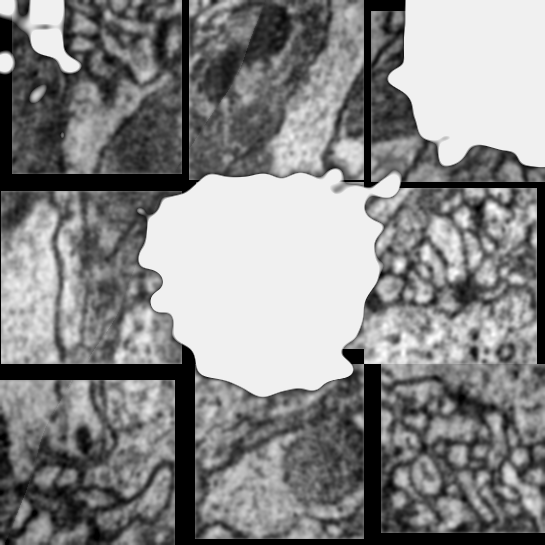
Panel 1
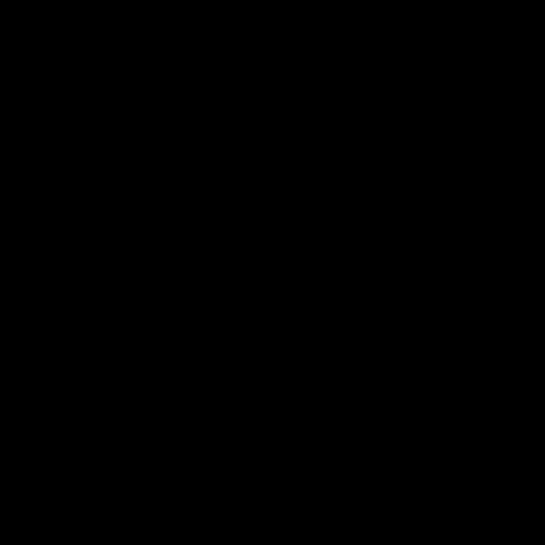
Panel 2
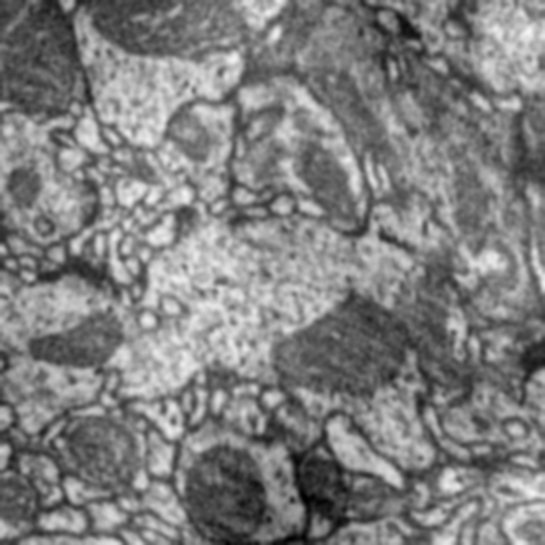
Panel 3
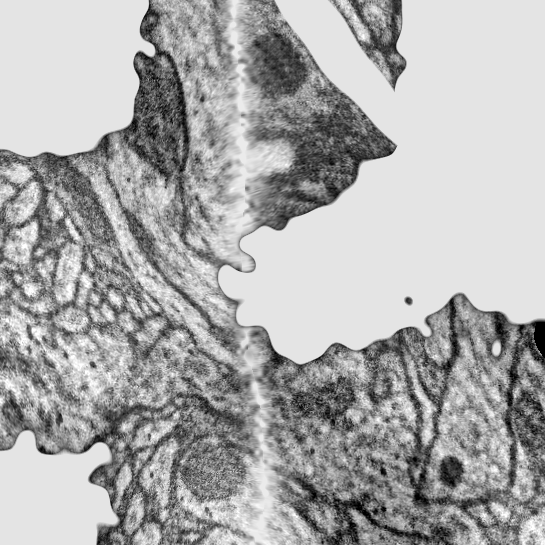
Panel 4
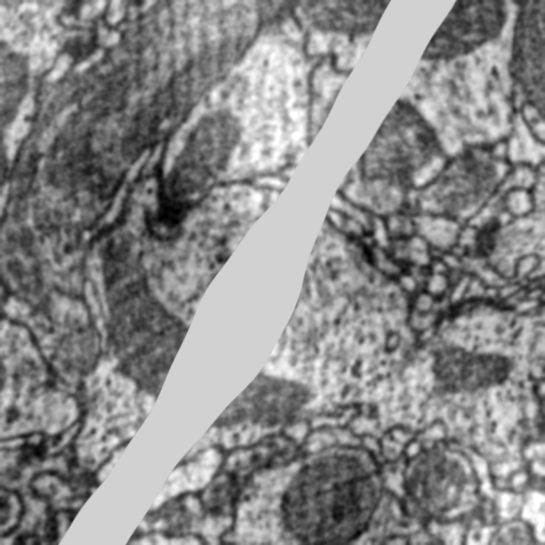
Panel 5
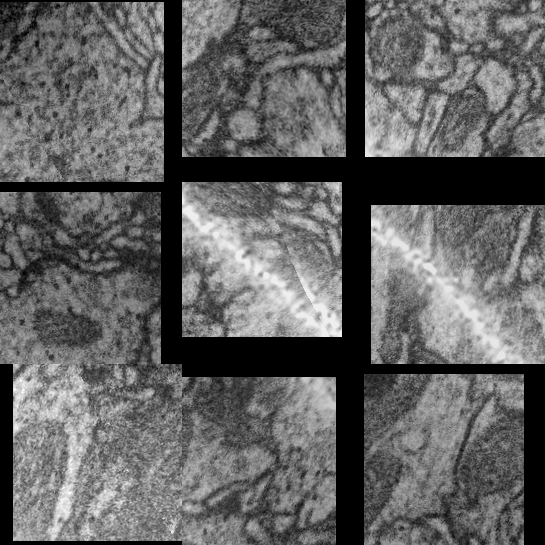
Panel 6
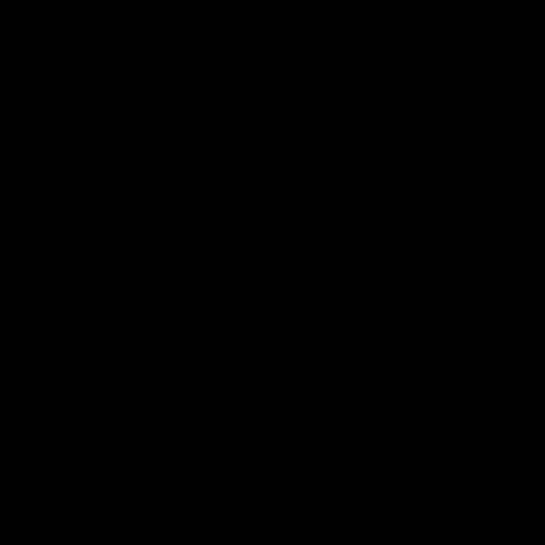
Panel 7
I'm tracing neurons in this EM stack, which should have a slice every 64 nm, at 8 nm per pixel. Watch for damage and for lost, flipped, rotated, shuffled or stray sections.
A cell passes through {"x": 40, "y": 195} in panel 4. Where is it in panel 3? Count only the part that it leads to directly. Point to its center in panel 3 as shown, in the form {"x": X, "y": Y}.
{"x": 70, "y": 157}

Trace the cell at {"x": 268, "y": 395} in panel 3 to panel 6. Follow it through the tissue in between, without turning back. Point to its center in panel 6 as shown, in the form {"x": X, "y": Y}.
{"x": 270, "y": 250}

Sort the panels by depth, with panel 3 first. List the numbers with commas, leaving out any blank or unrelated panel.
3, 5, 6, 1, 4

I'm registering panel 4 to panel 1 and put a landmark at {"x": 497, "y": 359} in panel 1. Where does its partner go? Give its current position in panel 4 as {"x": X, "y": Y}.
{"x": 38, "y": 379}

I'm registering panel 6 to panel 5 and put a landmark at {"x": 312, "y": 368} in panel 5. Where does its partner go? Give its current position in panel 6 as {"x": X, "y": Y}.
{"x": 62, "y": 142}

